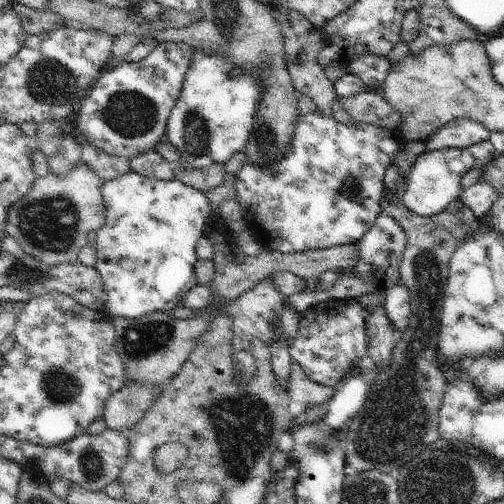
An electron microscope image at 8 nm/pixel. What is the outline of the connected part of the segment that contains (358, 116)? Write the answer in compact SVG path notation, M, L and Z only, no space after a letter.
M362 92L352 98L340 97L342 108L355 122L374 124L388 129L398 128L404 118L381 94Z

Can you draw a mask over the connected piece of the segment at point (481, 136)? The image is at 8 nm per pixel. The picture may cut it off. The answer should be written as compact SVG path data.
M455 118L426 140L426 151L444 150L444 148L467 149L484 142L490 133L476 120Z

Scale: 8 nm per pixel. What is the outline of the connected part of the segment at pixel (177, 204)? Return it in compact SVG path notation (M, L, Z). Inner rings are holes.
M128 172L116 180L106 180L100 188L106 208L106 220L96 231L98 270L103 281L106 302L103 312L109 317L138 318L150 312L172 312L190 288L198 285L196 272L196 243L203 236L207 219L210 218L210 202L203 192L174 180L151 179L135 172Z

